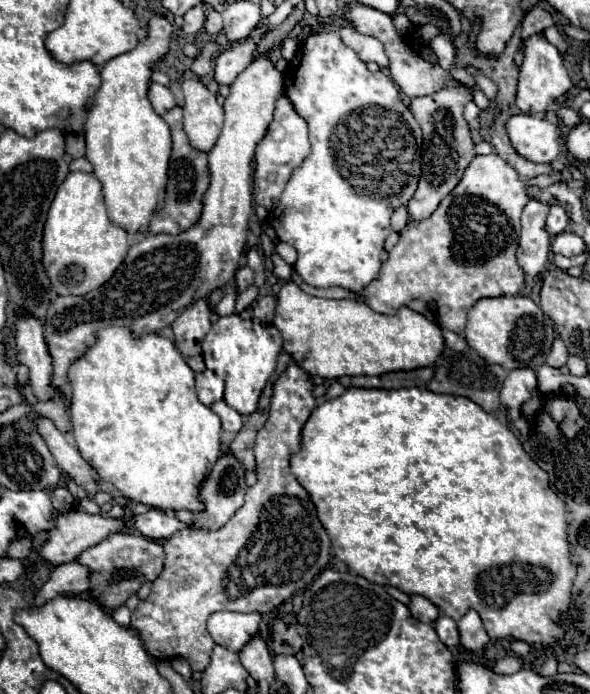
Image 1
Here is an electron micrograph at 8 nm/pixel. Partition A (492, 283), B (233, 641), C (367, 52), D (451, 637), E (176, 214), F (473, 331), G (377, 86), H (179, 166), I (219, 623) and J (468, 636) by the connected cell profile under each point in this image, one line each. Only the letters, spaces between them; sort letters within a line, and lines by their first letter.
A
B I
C
D
E H
F
G
J

